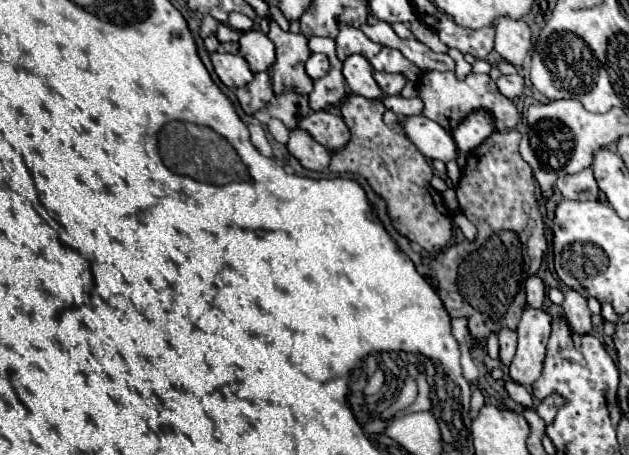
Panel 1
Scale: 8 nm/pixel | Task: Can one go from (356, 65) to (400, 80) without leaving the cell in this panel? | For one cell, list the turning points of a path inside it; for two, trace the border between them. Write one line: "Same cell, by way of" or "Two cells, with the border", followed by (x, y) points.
Two cells, with the border (374, 71), (373, 76), (375, 77), (377, 84), (379, 84), (381, 90), (383, 90), (386, 96)

